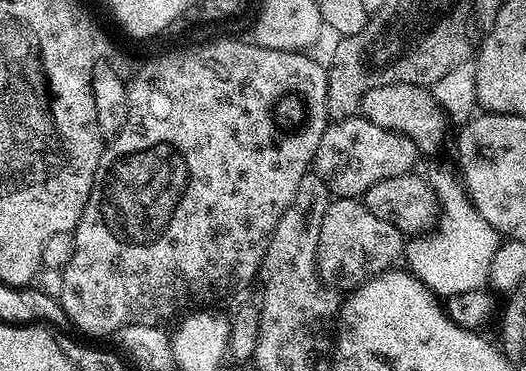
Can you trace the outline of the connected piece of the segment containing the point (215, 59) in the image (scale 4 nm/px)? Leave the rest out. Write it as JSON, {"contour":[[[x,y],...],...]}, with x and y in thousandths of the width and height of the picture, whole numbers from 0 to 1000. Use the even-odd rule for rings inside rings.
{"contour":[[[409,105],[403,116],[386,116],[380,127],[363,127],[350,148],[310,148],[304,159],[295,159],[289,170],[279,170],[272,183],[259,189],[241,224],[241,259],[245,261],[245,305],[238,315],[238,337],[221,364],[209,367],[207,383],[198,394],[192,412],[192,434],[184,445],[184,466],[177,488],[177,509],[169,520],[169,542],[154,574],[154,596],[139,625],[139,693],[131,693],[131,714],[120,720],[120,755],[116,757],[116,790],[112,792],[112,819],[120,827],[122,844],[129,849],[129,865],[137,884],[160,892],[165,903],[211,903],[217,906],[234,881],[245,876],[279,876],[298,881],[316,873],[316,860],[331,863],[350,844],[361,844],[373,833],[394,833],[414,806],[424,806],[430,795],[439,795],[445,784],[454,784],[460,774],[470,774],[479,760],[487,760],[492,717],[500,709],[500,695],[508,679],[508,655],[515,633],[527,617],[527,596],[549,563],[557,531],[565,520],[565,499],[572,499],[572,477],[580,477],[593,458],[599,415],[605,391],[610,388],[612,364],[618,358],[625,323],[622,315],[622,208],[624,183],[614,181],[599,159],[589,159],[589,146],[565,137],[529,137],[527,132],[504,132],[490,127],[483,111],[462,105]],[[568,202],[576,202],[576,267],[568,267]],[[515,288],[530,288],[530,353],[523,353],[523,332],[515,332]]]}

